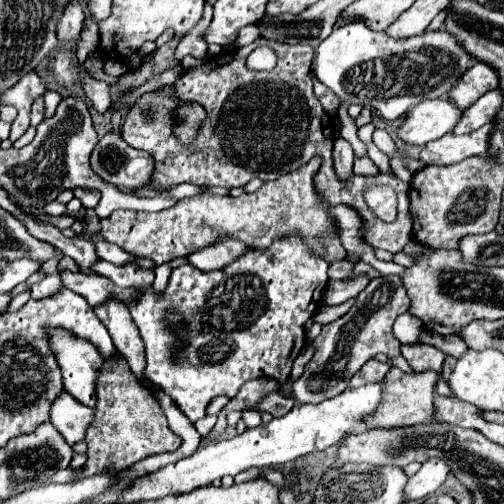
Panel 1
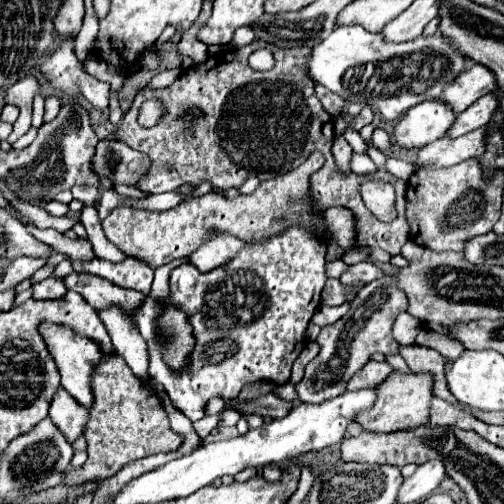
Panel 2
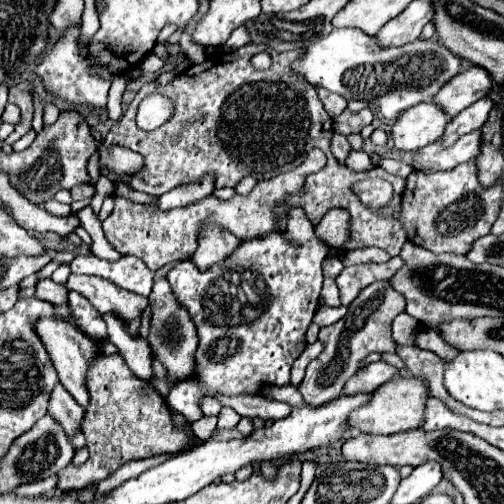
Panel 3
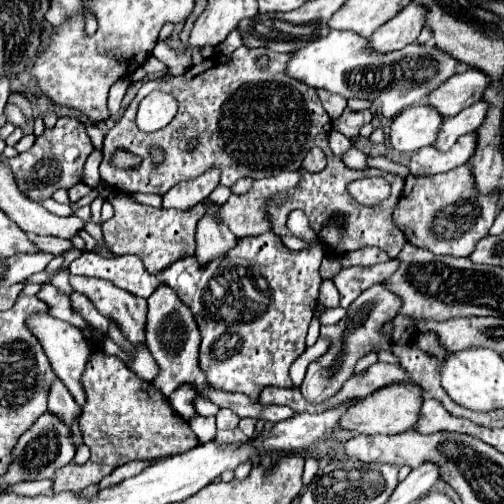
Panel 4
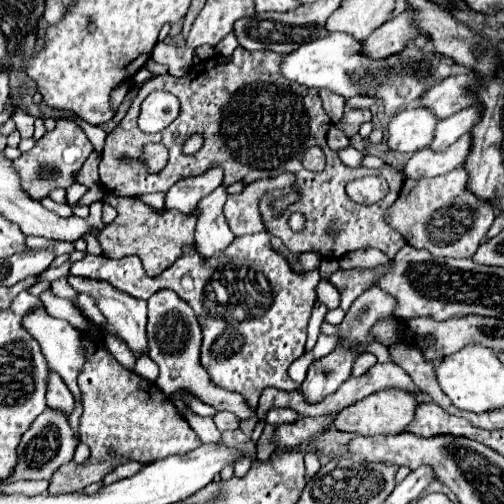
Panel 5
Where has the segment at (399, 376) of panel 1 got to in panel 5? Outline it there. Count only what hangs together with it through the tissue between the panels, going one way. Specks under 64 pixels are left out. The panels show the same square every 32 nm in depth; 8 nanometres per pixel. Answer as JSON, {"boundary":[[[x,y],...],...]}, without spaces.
{"boundary":[[[384,390],[378,394],[372,394],[364,400],[360,400],[358,404],[352,404],[348,408],[344,408],[342,412],[338,412],[336,416],[336,430],[342,432],[354,432],[354,434],[362,434],[362,436],[376,436],[376,434],[400,434],[404,432],[406,424],[412,420],[414,410],[416,410],[416,398],[408,392],[402,390]]]}

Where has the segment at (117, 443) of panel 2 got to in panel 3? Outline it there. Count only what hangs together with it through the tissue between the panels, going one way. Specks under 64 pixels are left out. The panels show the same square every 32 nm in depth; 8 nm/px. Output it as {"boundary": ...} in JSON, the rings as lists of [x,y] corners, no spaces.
{"boundary":[[[98,352],[96,360],[92,360],[88,368],[86,384],[90,392],[90,404],[86,406],[82,420],[82,434],[86,438],[90,458],[82,466],[62,468],[56,474],[58,490],[78,492],[90,484],[98,484],[130,460],[150,458],[158,454],[176,454],[186,449],[188,434],[176,429],[170,408],[164,406],[164,398],[158,398],[158,392],[154,388],[144,388],[144,384],[150,382],[136,378],[124,364],[122,356],[106,356]]]}

